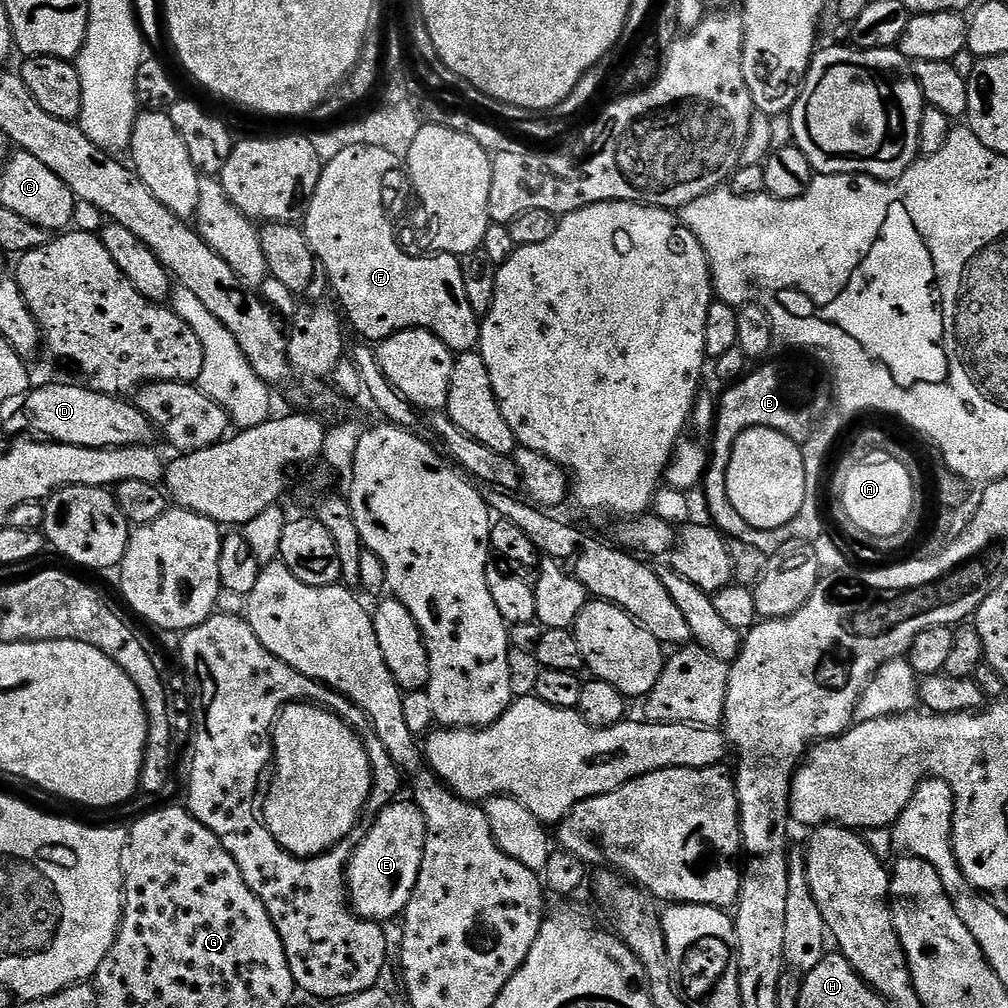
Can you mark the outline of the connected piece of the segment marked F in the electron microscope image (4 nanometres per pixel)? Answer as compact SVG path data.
M351 146L335 155L332 161L320 169L318 186L302 217L304 237L308 240L323 275L324 272L328 275L328 280L340 299L339 307L347 323L356 327L360 338L368 342L379 342L404 328L425 328L434 333L447 348L452 349L453 353L471 352L480 343L481 321L470 306L470 298L466 298L466 285L462 283L459 259L443 254L411 256L400 249L397 234L388 232L384 208L380 208L382 182L386 173L401 163L400 158L379 146Z

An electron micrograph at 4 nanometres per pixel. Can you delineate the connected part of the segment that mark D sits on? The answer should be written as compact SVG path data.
M44 384L41 388L33 387L23 397L24 412L9 418L9 430L12 434L20 434L23 428L29 428L32 431L29 433L57 444L87 448L125 448L131 444L153 443L153 426L146 414L136 408L135 403L128 401L127 404L127 399L107 396L80 384Z

